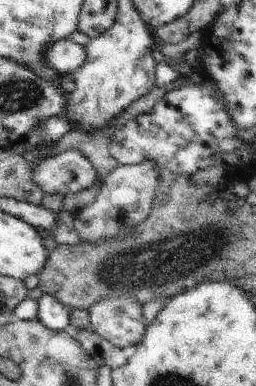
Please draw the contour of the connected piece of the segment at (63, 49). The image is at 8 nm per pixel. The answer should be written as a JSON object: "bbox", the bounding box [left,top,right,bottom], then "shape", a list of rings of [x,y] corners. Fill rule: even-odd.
{"bbox":[44,38,85,77],"shape":[[[65,38],[47,46],[44,49],[45,65],[59,73],[60,77],[73,70],[79,69],[85,63],[85,46]]]}

